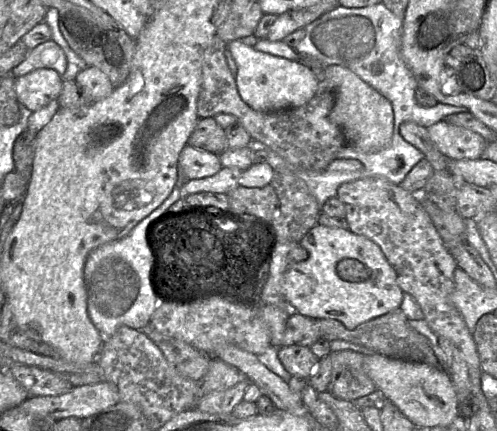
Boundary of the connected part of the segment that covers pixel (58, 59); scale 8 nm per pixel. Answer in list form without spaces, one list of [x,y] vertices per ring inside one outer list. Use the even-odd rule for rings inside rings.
[[[52,39],[32,49],[28,56],[12,69],[11,74],[17,78],[38,68],[54,69],[61,76],[67,69],[65,53]]]

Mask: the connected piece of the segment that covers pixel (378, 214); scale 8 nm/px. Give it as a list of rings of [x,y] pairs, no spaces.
[[[378,176],[342,184],[337,197],[345,205],[348,229],[380,247],[396,272],[398,285],[420,306],[423,319],[430,329],[438,337],[451,340],[459,348],[469,369],[479,368],[480,359],[472,333],[451,299],[457,262],[422,208],[418,194]]]

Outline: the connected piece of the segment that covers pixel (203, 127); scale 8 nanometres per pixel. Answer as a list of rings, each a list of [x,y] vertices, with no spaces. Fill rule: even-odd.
[[[215,117],[199,118],[185,146],[187,145],[221,154],[227,149],[226,132]]]

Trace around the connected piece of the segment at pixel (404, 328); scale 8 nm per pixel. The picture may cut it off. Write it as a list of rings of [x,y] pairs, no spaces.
[[[401,308],[363,322],[353,329],[347,328],[340,321],[334,319],[314,320],[317,324],[320,339],[329,342],[343,340],[363,346],[383,356],[440,367],[440,362],[435,356],[430,341],[410,326],[410,320],[407,319]]]

